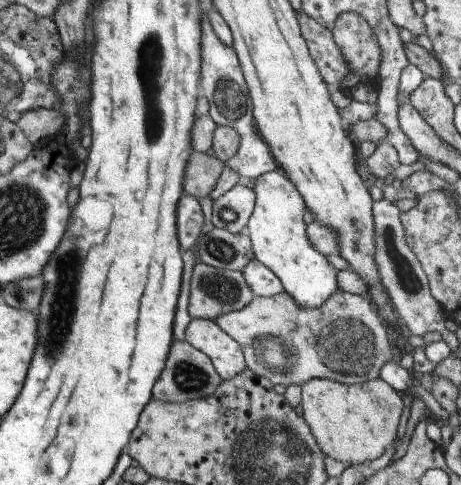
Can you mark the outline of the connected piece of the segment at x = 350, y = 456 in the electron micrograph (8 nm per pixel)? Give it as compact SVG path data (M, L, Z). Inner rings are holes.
M377 378L354 385L311 379L300 385L301 416L323 454L350 466L379 458L402 426L402 398Z

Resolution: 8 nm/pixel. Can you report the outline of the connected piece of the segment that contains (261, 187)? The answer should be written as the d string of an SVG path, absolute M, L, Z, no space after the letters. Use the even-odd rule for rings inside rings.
M277 169L254 178L254 207L245 233L249 237L255 260L263 263L282 284L285 291L302 309L322 305L331 293L343 289L340 274L305 237L302 198L287 177Z

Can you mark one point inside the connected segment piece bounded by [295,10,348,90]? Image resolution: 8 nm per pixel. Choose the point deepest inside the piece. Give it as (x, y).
(329, 62)

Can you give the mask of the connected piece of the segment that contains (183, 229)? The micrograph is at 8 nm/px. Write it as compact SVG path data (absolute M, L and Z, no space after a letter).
M181 196L179 204L177 204L177 212L175 212L175 222L177 222L177 240L179 240L179 248L185 252L191 246L194 246L197 235L203 224L203 216L201 215L201 207L195 197Z

